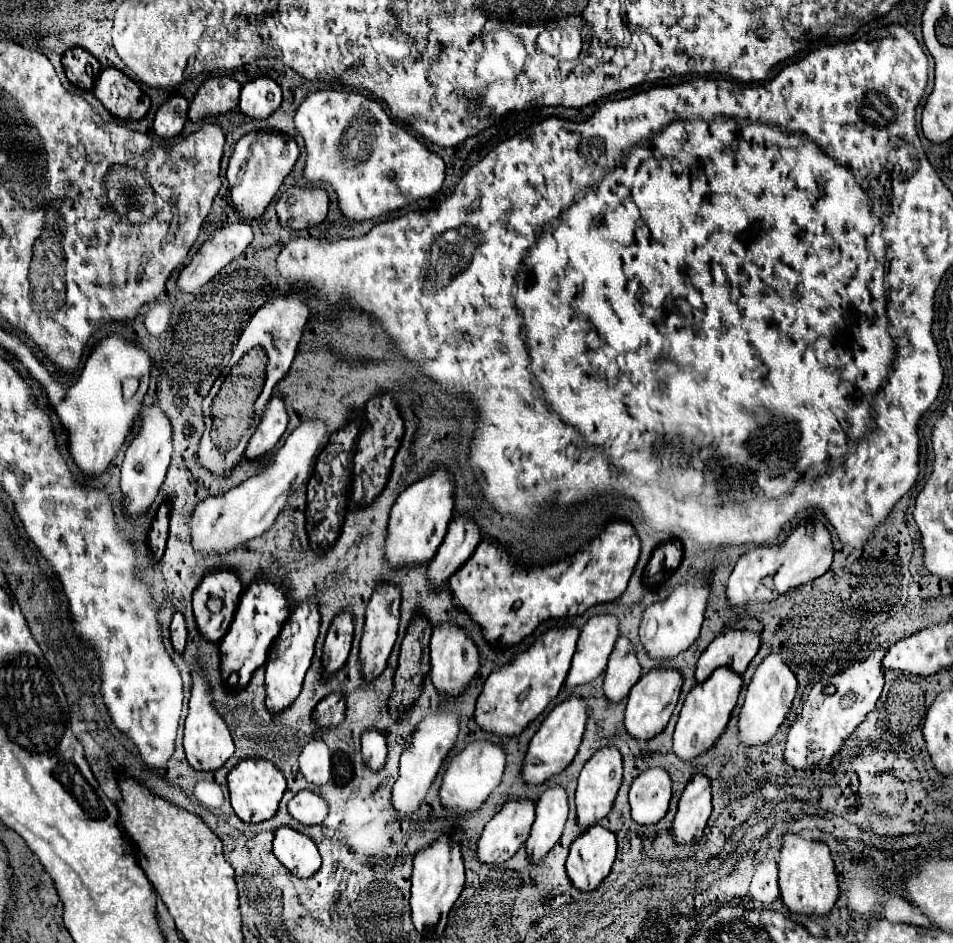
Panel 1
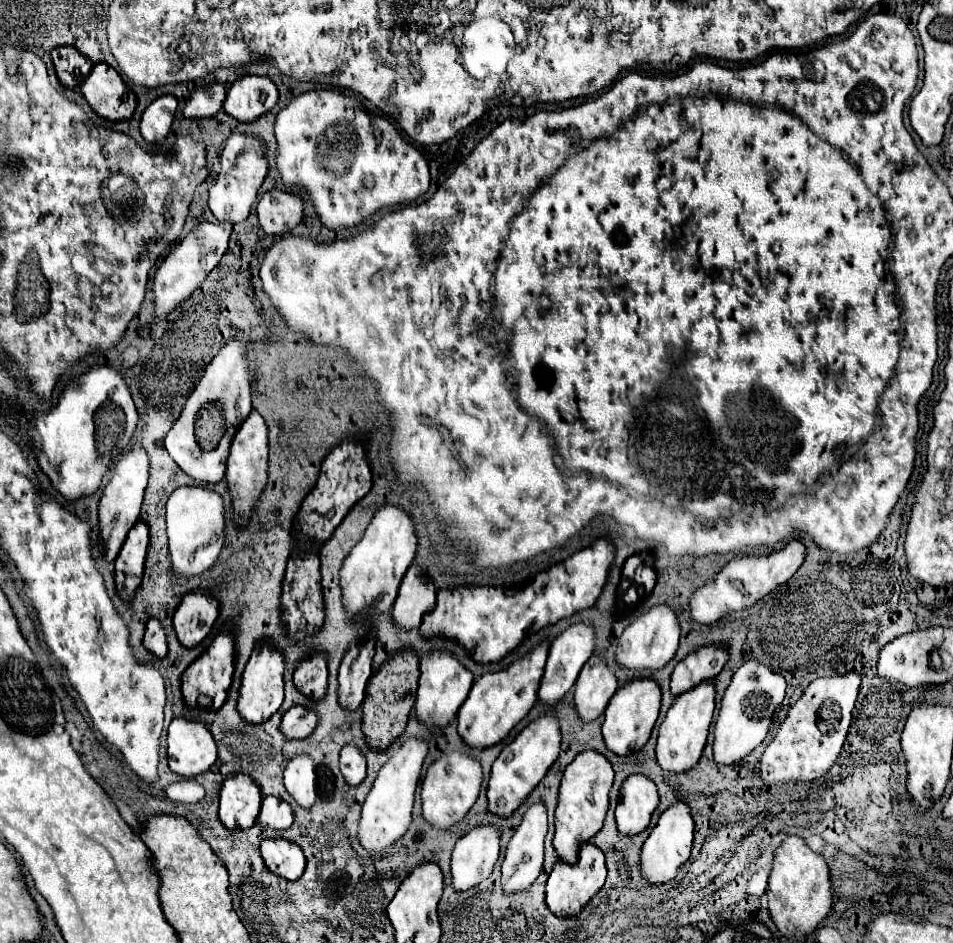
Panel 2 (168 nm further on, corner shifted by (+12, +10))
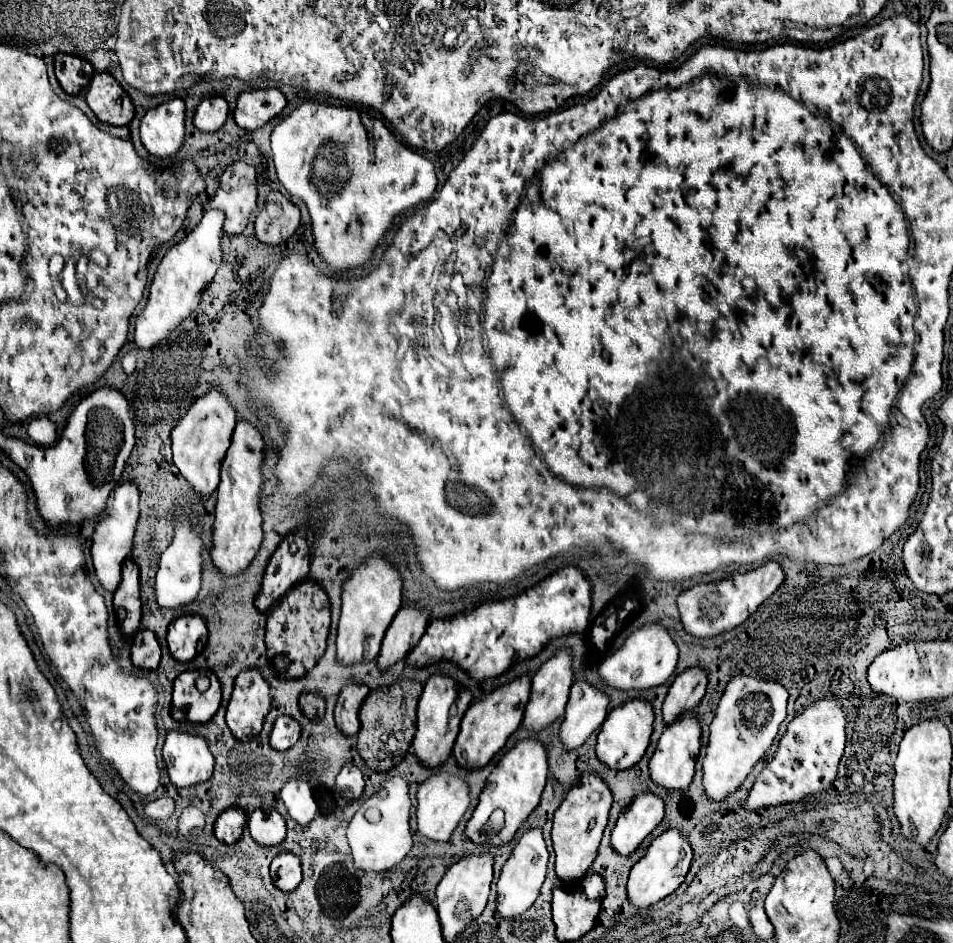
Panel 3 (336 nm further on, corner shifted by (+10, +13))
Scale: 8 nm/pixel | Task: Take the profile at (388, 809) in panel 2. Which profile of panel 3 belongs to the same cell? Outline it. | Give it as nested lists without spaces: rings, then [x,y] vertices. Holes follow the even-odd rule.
[[[403,777],[387,779],[353,815],[347,827],[347,841],[351,847],[351,857],[357,869],[371,873],[385,873],[393,869],[409,851],[411,851],[411,833],[409,833],[409,785]]]

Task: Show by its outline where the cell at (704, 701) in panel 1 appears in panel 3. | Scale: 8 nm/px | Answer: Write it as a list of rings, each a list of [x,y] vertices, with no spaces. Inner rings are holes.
[[[687,713],[687,717],[681,717],[677,721],[677,725],[669,725],[661,739],[659,745],[649,761],[649,775],[651,781],[669,789],[669,791],[683,791],[689,787],[693,773],[695,773],[695,759],[699,755],[701,749],[701,729],[699,729],[699,721],[695,713]]]

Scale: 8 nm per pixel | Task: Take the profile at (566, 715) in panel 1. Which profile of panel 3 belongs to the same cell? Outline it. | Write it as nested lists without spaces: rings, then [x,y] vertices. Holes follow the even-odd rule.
[[[535,739],[519,741],[513,749],[509,749],[497,767],[491,771],[489,781],[485,789],[479,795],[479,803],[467,821],[467,827],[463,829],[463,837],[475,845],[481,847],[501,847],[513,839],[517,829],[523,825],[523,821],[531,815],[531,811],[539,805],[539,797],[543,793],[547,779],[547,753],[543,753],[543,745]],[[495,809],[503,809],[505,813],[505,827],[493,829],[489,825],[489,817]]]

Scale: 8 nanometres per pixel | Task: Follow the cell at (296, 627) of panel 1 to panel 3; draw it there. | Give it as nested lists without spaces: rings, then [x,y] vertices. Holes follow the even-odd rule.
[[[247,669],[235,679],[235,689],[227,707],[227,727],[239,741],[249,741],[261,733],[263,719],[271,709],[271,687],[259,669]]]

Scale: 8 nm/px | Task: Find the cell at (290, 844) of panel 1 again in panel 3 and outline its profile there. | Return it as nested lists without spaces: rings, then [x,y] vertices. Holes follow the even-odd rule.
[[[281,853],[271,863],[271,879],[277,889],[289,893],[301,883],[301,863],[293,853]]]

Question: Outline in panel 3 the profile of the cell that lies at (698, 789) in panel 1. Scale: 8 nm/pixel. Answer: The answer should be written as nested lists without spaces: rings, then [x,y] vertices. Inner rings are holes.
[[[667,829],[661,837],[657,837],[651,843],[651,847],[645,853],[645,857],[639,859],[633,865],[629,881],[627,881],[629,903],[639,907],[639,909],[643,909],[643,907],[655,905],[657,901],[661,901],[667,895],[671,895],[683,883],[683,879],[685,879],[685,875],[689,871],[691,859],[693,859],[693,851],[691,851],[687,839],[677,829]]]

